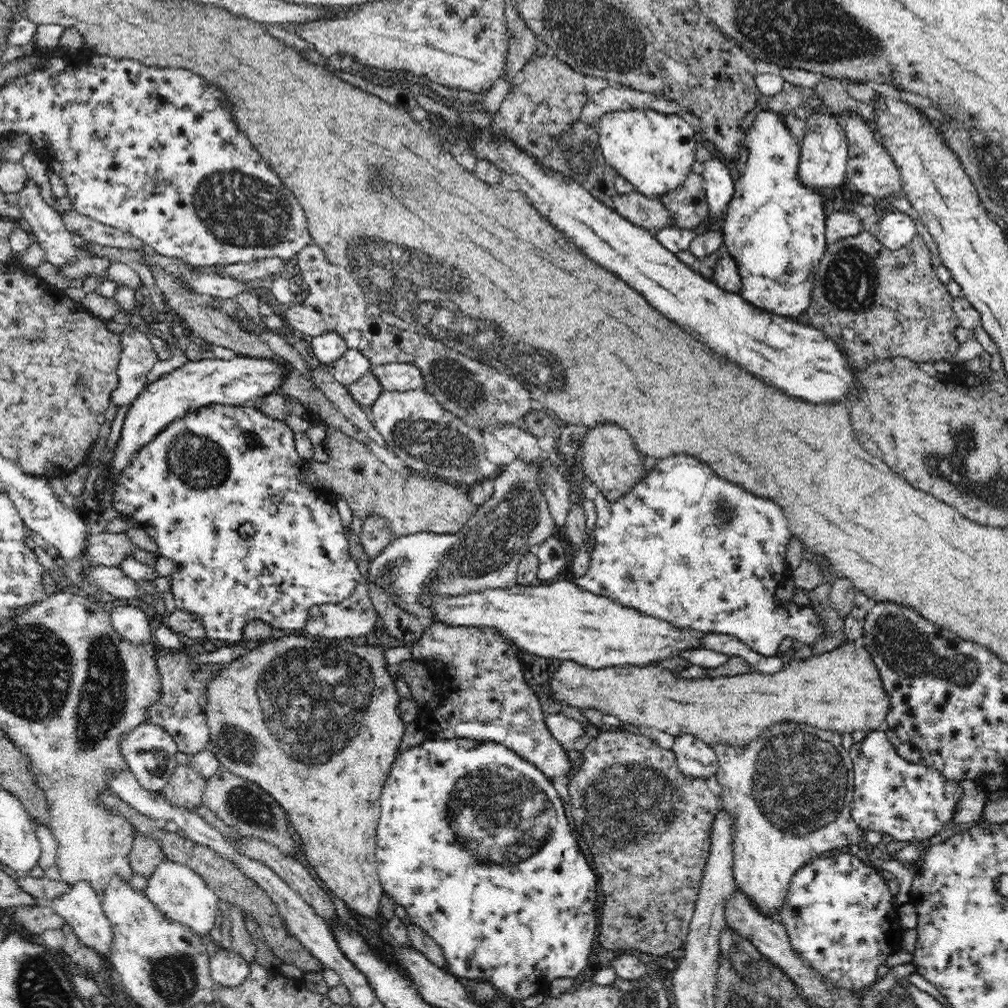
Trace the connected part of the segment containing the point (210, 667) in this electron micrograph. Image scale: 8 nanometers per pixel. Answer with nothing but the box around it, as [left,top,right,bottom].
[146,650,226,756]

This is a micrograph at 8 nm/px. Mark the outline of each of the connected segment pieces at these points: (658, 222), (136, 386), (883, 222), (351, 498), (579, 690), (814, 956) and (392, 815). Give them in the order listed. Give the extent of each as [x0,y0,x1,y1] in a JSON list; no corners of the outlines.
[[612,190,672,232],[110,324,159,408],[875,210,917,250],[308,424,477,538],[549,641,891,746],[780,854,902,995],[375,738,598,1000]]

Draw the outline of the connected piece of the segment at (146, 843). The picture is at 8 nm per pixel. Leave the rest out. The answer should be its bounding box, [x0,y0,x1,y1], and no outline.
[129,835,165,879]

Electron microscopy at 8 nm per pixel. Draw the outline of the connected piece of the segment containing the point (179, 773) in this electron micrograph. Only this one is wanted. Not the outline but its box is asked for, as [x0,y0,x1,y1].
[160,762,206,812]

